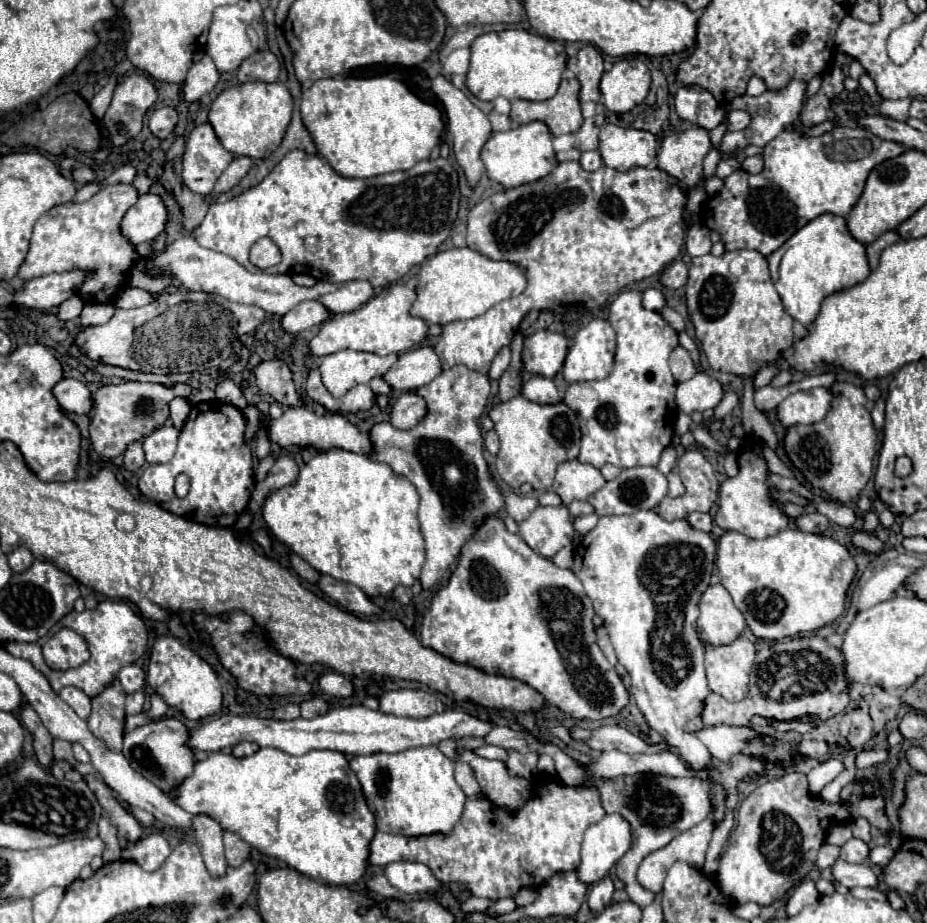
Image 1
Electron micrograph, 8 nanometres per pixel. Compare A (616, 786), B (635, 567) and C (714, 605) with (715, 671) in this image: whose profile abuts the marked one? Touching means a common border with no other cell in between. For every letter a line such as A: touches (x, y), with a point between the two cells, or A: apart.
A: apart
B: touches (705, 669)
C: touches (723, 643)

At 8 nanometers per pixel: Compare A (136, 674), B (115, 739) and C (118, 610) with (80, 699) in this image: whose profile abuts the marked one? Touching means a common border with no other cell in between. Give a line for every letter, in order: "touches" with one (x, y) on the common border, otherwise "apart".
A: apart
B: touches (91, 709)
C: touches (78, 689)

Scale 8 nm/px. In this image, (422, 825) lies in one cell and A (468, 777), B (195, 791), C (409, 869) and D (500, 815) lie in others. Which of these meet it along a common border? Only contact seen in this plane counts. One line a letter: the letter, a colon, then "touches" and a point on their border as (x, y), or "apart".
A: touches (456, 781)
B: touches (363, 795)
C: apart
D: touches (428, 833)

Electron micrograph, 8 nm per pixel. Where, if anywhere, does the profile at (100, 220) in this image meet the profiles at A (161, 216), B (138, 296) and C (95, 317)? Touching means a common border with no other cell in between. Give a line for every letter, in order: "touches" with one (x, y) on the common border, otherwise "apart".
A: touches (122, 220)
B: touches (119, 293)
C: touches (99, 303)

